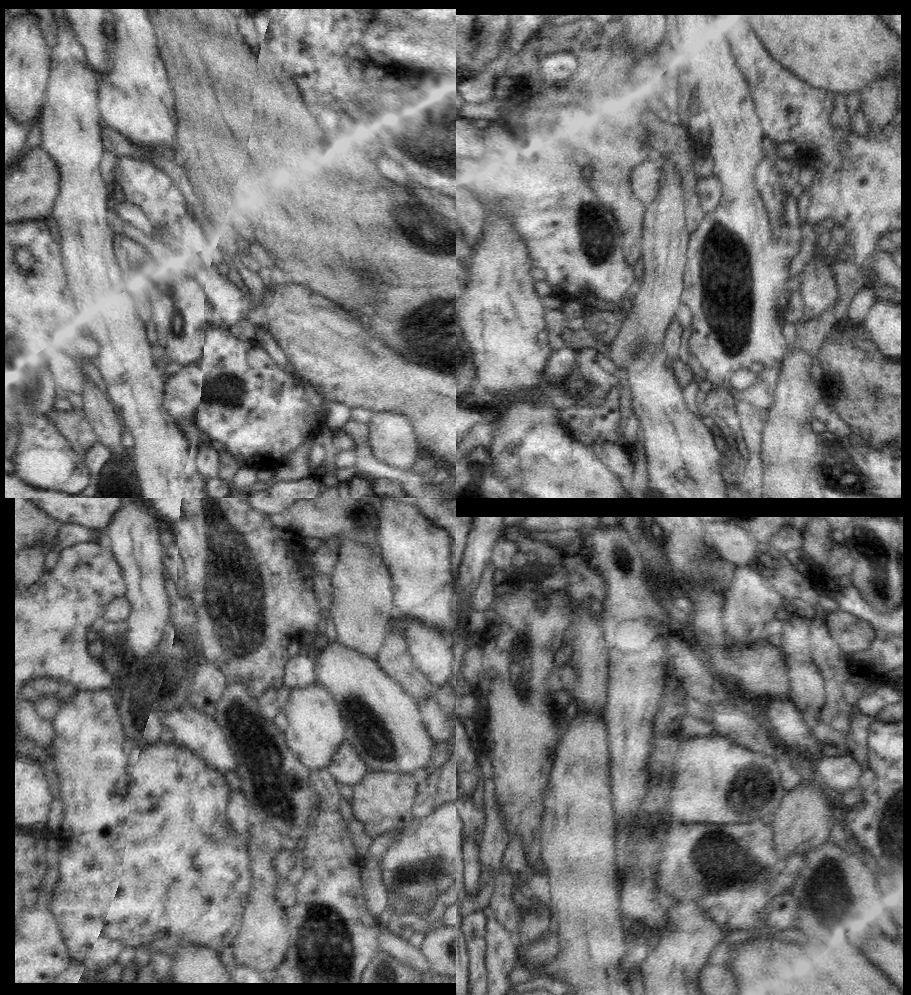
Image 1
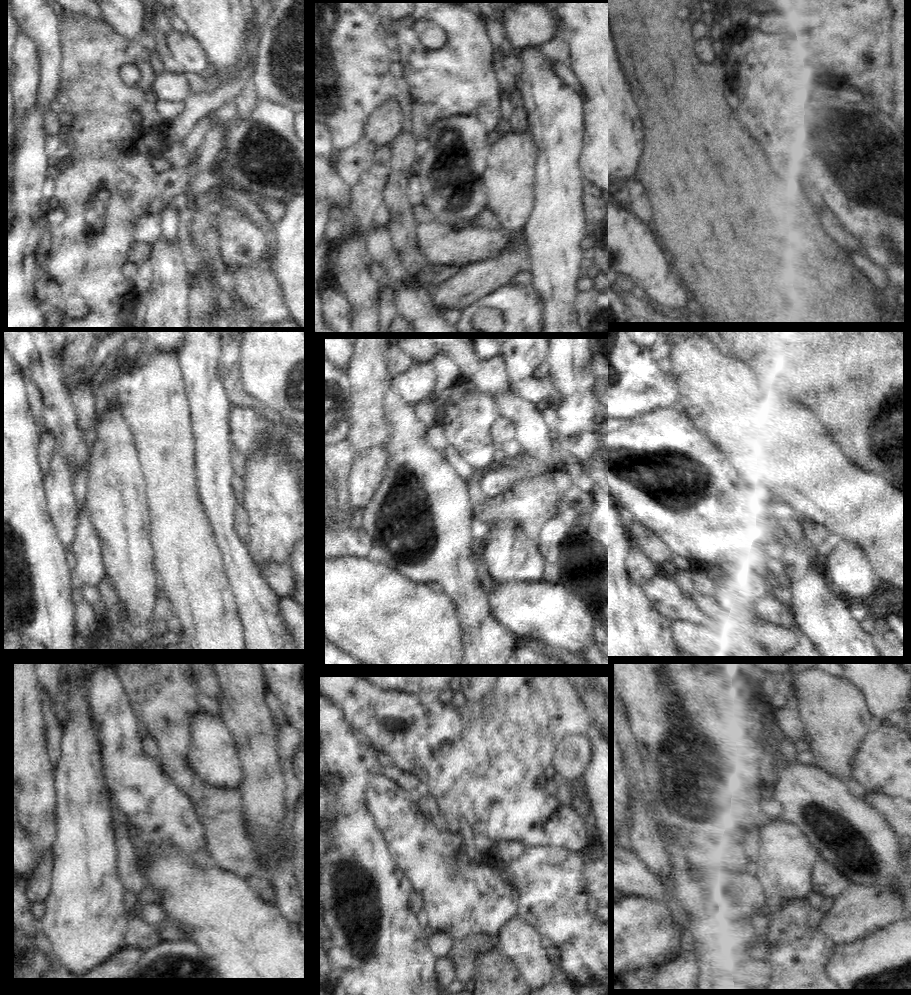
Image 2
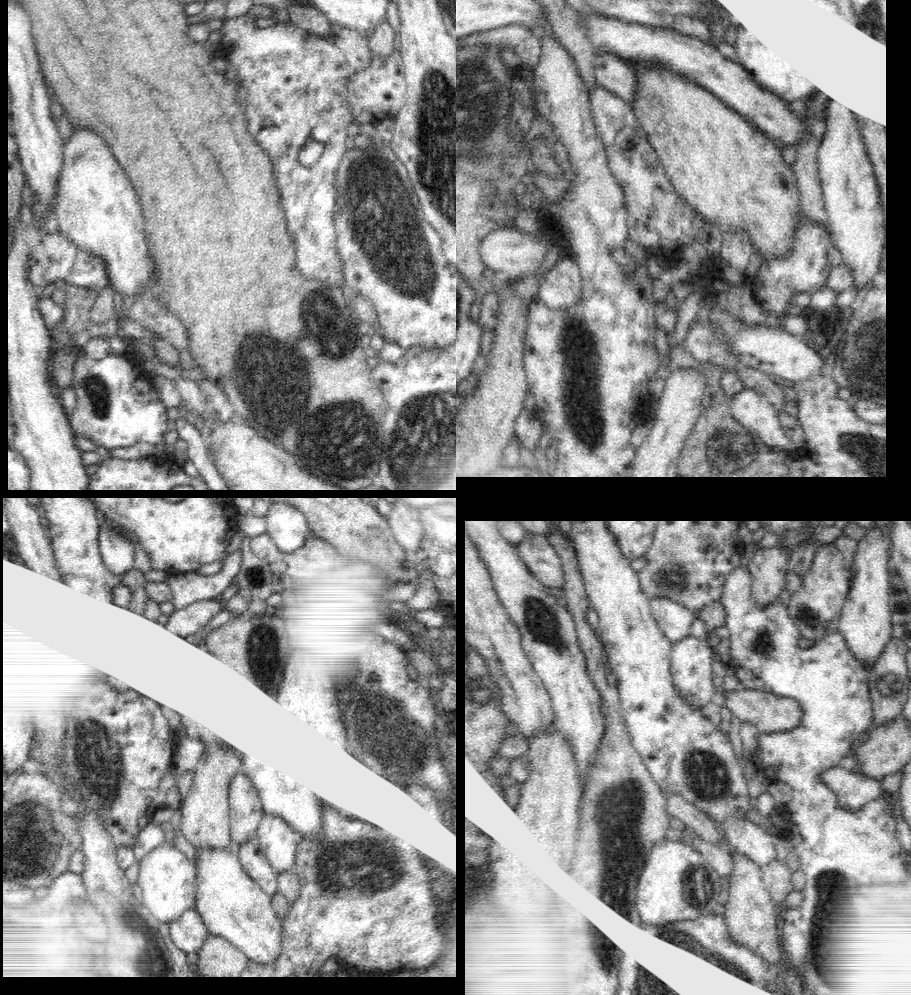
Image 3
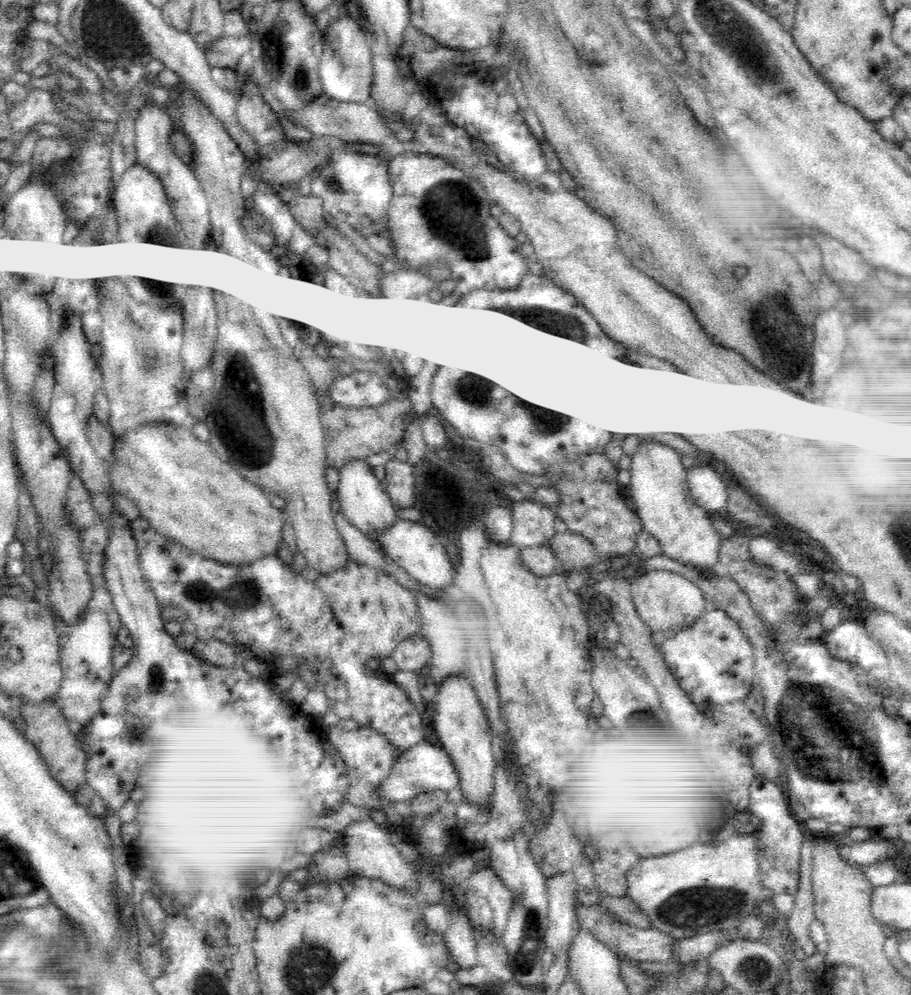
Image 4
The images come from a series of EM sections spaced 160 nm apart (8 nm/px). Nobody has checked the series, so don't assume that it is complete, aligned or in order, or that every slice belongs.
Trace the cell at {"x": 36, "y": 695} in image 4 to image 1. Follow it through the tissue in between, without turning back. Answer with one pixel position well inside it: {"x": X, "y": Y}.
{"x": 645, "y": 177}

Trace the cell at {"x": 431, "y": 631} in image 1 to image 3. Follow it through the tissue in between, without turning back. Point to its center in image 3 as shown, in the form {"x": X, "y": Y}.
{"x": 279, "y": 843}

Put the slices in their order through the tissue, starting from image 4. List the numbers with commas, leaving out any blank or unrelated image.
4, 2, 1, 3

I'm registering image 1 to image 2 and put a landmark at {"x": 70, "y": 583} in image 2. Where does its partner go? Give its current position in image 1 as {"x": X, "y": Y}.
{"x": 504, "y": 47}

